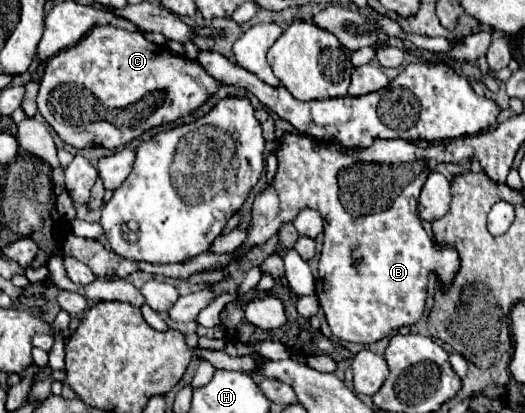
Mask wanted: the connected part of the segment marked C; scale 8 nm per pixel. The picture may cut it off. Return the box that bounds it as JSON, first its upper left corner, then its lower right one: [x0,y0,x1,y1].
[36,25,218,149]

